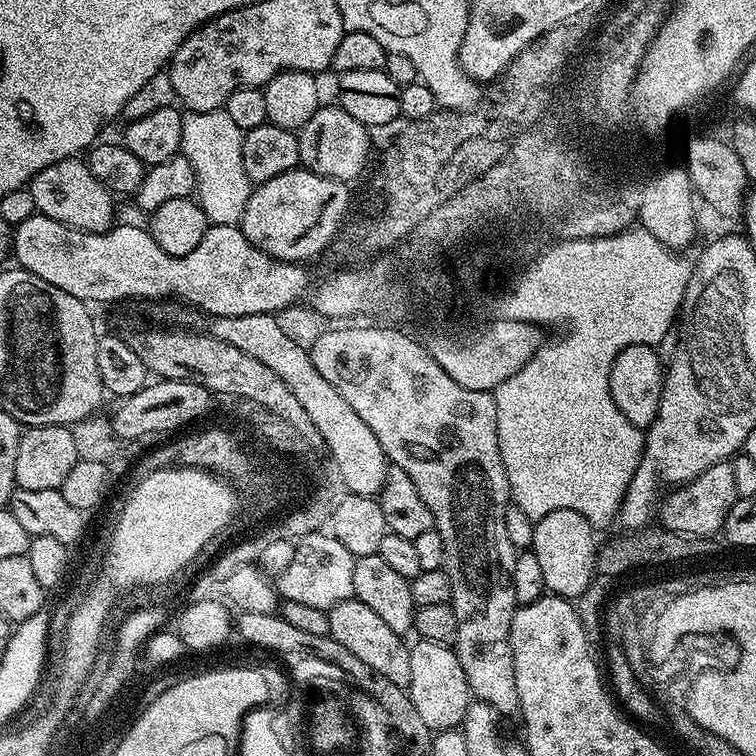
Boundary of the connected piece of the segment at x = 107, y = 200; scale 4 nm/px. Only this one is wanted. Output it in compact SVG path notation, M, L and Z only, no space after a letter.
M79 157L63 159L46 167L33 178L28 189L41 215L61 221L81 232L107 232L115 223L113 195L96 180L87 163Z

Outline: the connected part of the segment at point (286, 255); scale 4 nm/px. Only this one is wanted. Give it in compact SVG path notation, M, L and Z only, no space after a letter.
M303 166L286 170L286 174L278 174L278 178L270 178L270 182L262 182L253 187L246 202L246 210L240 215L240 233L267 256L273 256L276 260L305 262L311 256L318 255L335 236L337 239L350 212L348 188L349 185L343 180L319 176Z

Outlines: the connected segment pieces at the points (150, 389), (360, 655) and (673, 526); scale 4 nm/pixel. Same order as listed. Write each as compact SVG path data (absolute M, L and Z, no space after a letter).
M187 382L148 383L137 394L125 397L114 416L110 418L114 435L127 442L136 442L148 434L158 432L162 426L182 426L204 417L218 401L217 395L204 386Z
M358 599L343 600L338 602L328 611L328 621L330 630L328 635L334 638L346 650L351 650L355 656L366 666L372 667L377 674L382 674L390 682L395 682L397 686L408 687L410 682L410 644L401 633L390 630L386 626L386 621L379 614L374 614L366 602Z
M731 463L715 464L710 466L710 470L698 474L698 478L673 487L658 505L658 520L671 532L712 538L723 529L728 511L734 507L737 499Z

